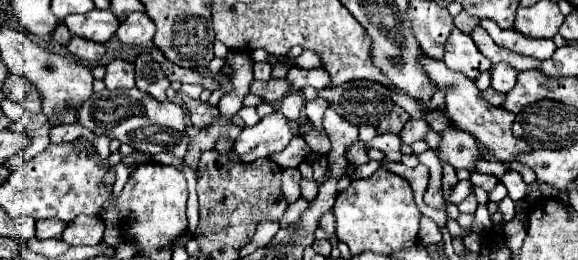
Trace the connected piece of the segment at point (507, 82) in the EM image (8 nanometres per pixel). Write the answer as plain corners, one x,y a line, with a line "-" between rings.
496,63
490,69
492,87
500,93
508,93
516,83
516,71
508,63

